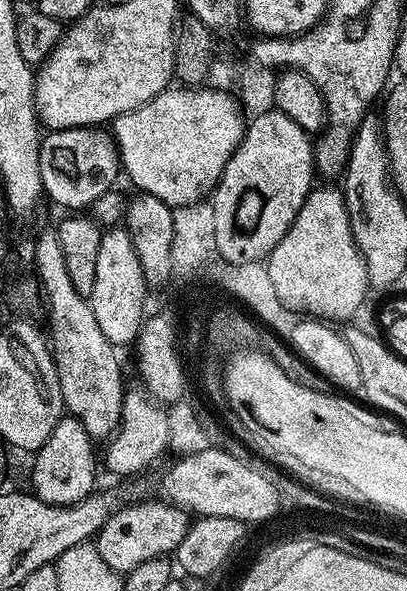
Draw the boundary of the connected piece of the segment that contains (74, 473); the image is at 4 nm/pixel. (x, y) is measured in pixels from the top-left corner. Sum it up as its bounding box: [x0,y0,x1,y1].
[29,415,95,508]

